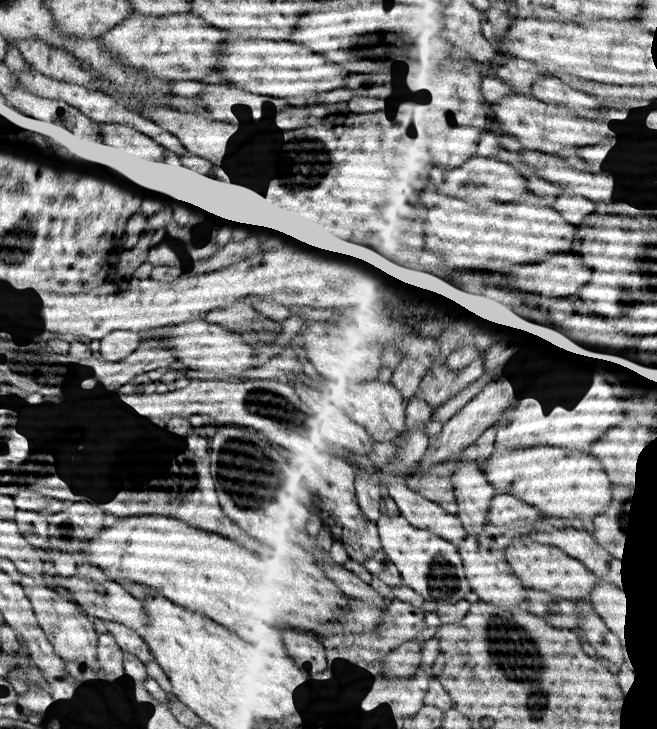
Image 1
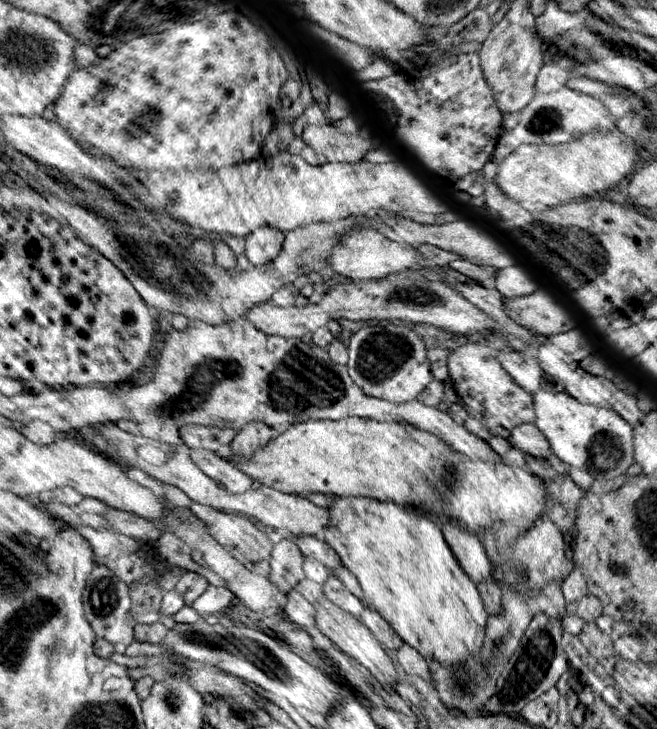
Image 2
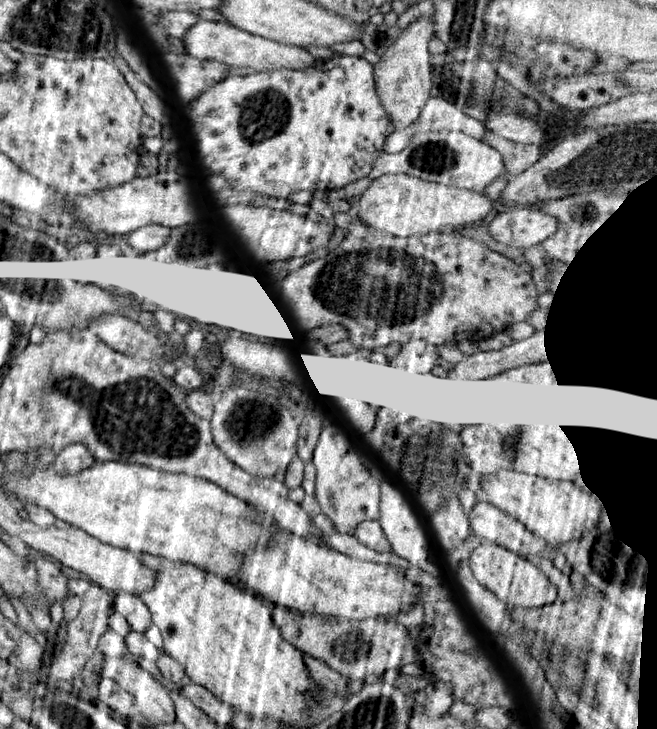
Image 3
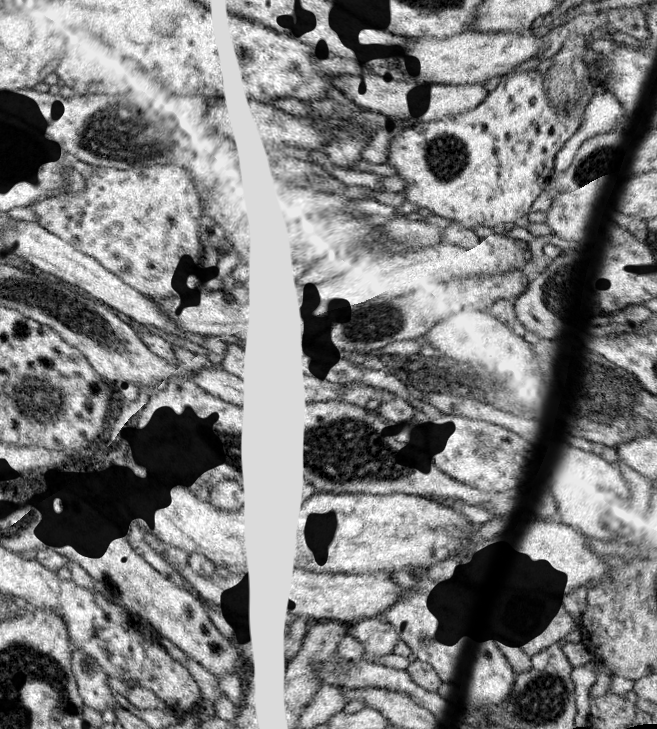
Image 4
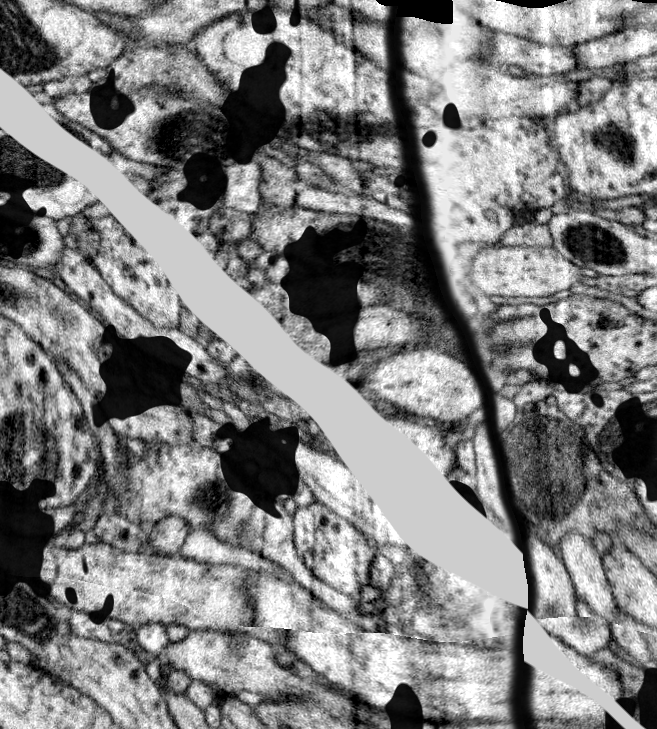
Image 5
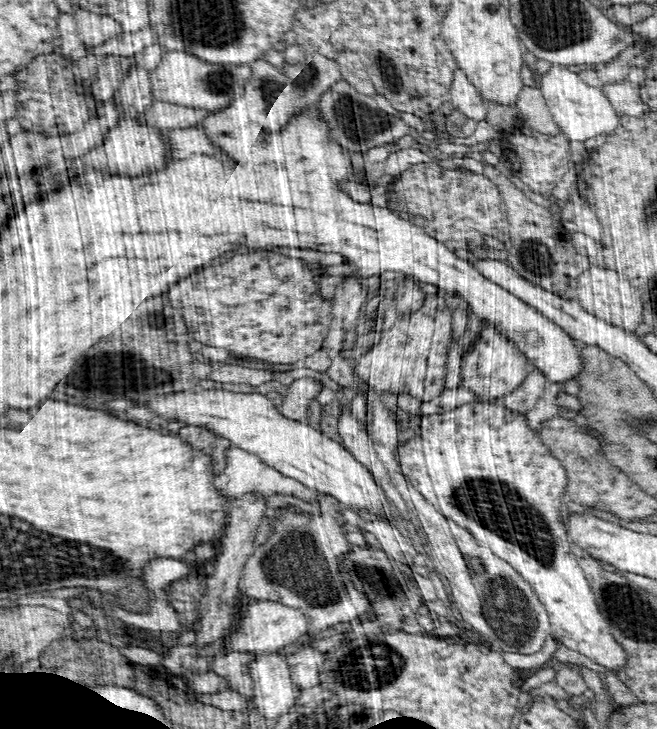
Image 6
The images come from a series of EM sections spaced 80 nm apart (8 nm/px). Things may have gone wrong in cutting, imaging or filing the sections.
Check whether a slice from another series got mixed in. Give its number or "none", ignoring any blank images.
6

